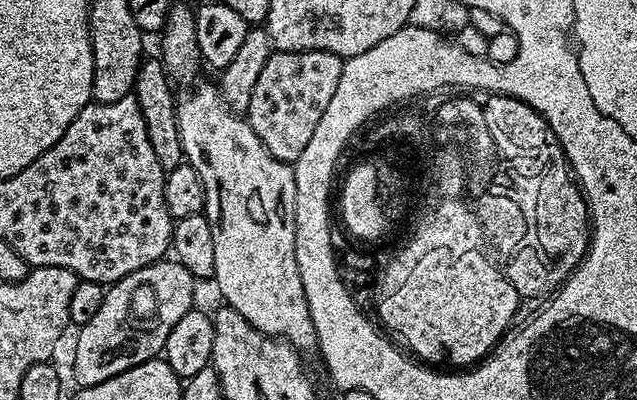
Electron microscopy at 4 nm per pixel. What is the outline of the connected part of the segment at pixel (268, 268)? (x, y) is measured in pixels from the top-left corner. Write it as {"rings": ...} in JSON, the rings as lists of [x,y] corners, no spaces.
{"rings":[[[214,84],[203,85],[196,93],[178,102],[180,141],[186,164],[201,175],[207,192],[206,216],[215,220],[213,243],[217,247],[217,271],[213,278],[219,284],[219,293],[226,304],[236,309],[257,331],[287,341],[295,349],[306,351],[319,344],[301,285],[301,271],[297,269],[297,183],[295,170],[288,162],[277,159],[261,143],[250,121],[227,106],[222,92]]]}

